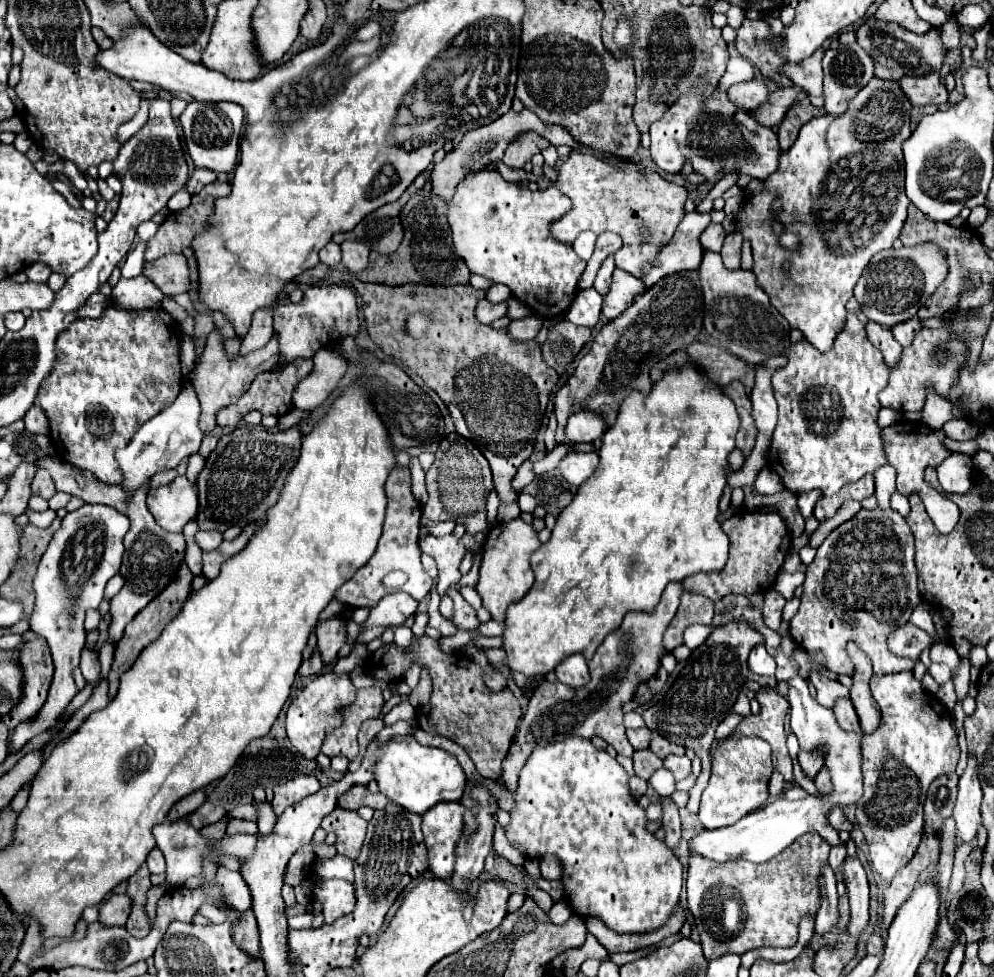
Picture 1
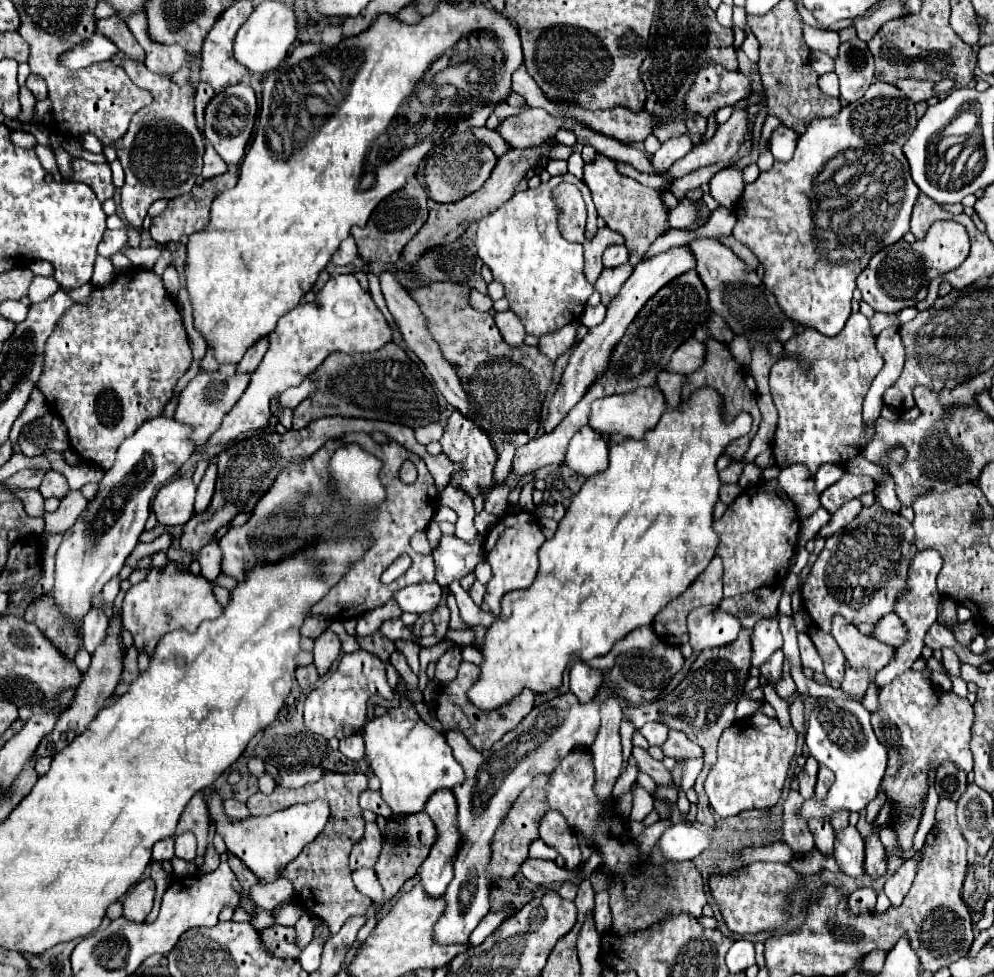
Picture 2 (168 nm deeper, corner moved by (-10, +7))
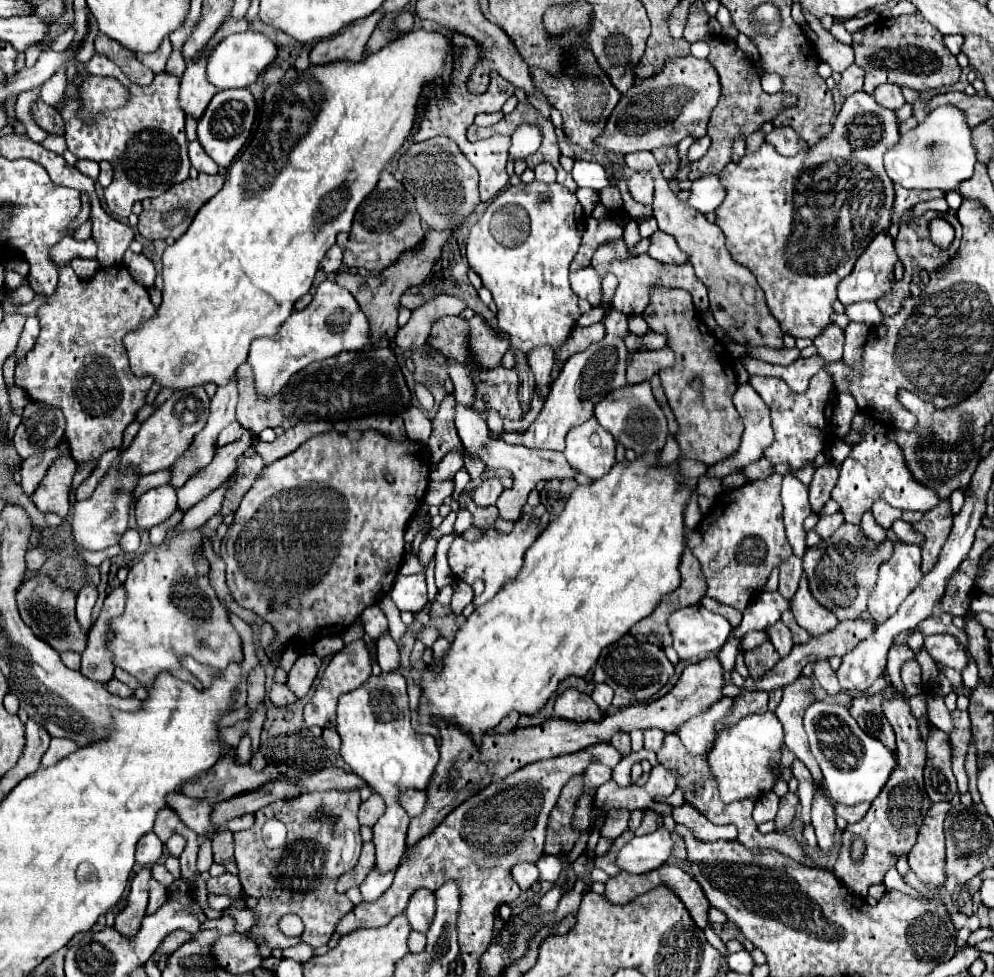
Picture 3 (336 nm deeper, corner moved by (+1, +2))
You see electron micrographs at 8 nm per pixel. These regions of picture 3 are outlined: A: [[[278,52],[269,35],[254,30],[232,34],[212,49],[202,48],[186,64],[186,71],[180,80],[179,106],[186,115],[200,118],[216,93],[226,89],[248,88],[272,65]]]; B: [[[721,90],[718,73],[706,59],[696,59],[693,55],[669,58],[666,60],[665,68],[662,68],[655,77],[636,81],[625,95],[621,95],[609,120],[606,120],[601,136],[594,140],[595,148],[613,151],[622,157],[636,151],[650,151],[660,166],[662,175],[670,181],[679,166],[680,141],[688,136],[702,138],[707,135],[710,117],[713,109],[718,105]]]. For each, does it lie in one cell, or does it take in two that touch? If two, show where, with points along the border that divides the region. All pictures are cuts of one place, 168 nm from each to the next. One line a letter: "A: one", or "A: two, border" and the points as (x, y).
A: two, border (212, 49), (206, 61), (205, 73), (206, 77), (219, 90)
B: two, border (678, 144), (667, 144), (655, 147), (650, 151)

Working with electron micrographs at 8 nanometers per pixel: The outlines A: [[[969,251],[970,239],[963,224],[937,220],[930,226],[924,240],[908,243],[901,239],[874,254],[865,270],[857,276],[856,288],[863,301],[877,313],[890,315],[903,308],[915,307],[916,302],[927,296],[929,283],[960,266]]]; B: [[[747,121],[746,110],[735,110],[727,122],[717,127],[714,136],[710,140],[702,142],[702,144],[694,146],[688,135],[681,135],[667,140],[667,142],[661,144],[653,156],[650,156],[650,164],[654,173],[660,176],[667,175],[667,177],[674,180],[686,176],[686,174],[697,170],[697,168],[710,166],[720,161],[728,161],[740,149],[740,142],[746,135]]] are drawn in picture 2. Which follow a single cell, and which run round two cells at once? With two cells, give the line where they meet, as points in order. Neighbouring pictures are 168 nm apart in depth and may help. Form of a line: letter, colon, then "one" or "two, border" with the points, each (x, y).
A: one
B: two, border (694, 146), (679, 159), (665, 174)

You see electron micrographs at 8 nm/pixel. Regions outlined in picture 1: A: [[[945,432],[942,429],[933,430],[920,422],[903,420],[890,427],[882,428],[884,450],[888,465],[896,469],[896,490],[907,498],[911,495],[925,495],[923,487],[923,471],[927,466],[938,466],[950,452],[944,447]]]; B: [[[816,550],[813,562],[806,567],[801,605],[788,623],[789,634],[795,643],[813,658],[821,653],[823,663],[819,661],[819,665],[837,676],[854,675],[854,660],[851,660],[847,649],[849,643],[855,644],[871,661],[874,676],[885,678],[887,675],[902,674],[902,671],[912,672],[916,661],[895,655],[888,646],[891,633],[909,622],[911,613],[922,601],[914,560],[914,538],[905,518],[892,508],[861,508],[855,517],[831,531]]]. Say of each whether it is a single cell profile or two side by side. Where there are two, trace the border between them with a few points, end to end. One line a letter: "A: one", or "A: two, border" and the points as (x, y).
A: one
B: one

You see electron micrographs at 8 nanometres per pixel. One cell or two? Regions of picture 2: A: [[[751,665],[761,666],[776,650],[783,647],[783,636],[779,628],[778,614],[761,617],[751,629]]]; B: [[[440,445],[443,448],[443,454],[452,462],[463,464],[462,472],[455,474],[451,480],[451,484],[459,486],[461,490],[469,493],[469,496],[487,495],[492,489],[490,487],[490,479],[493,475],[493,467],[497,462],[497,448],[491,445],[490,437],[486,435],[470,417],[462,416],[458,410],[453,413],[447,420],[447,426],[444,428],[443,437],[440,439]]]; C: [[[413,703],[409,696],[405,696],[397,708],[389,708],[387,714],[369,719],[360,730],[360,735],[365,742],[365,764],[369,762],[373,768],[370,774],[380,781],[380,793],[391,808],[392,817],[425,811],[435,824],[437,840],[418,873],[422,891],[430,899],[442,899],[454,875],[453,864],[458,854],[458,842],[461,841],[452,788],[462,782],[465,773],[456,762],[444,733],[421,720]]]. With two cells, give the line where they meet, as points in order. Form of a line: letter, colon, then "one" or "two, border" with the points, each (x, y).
A: one
B: one
C: two, border (451, 789), (437, 789), (424, 803), (424, 810)

